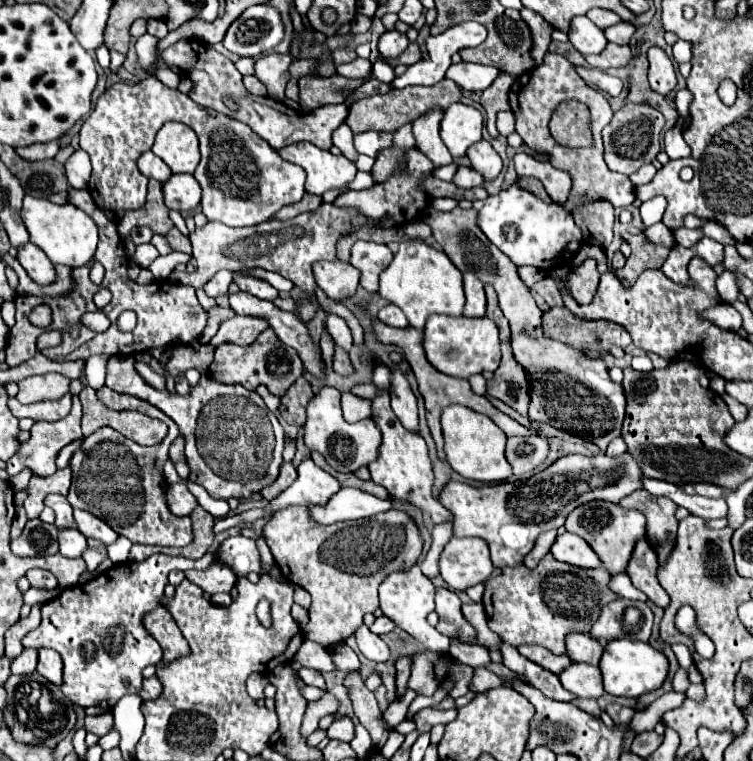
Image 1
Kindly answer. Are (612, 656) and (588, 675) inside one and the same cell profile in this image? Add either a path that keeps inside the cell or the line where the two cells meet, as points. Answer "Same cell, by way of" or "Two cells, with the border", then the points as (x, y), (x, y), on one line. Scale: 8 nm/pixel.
Two cells, with the border (599, 666), (599, 669), (602, 673), (603, 685), (606, 692)

